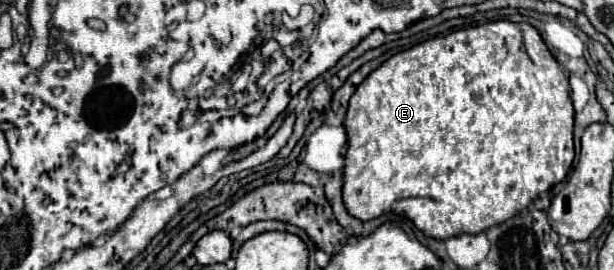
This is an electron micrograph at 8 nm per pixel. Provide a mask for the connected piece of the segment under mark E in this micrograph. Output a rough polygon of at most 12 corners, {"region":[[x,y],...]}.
{"region":[[529,23],[389,57],[349,99],[343,203],[483,233],[573,163]]}

